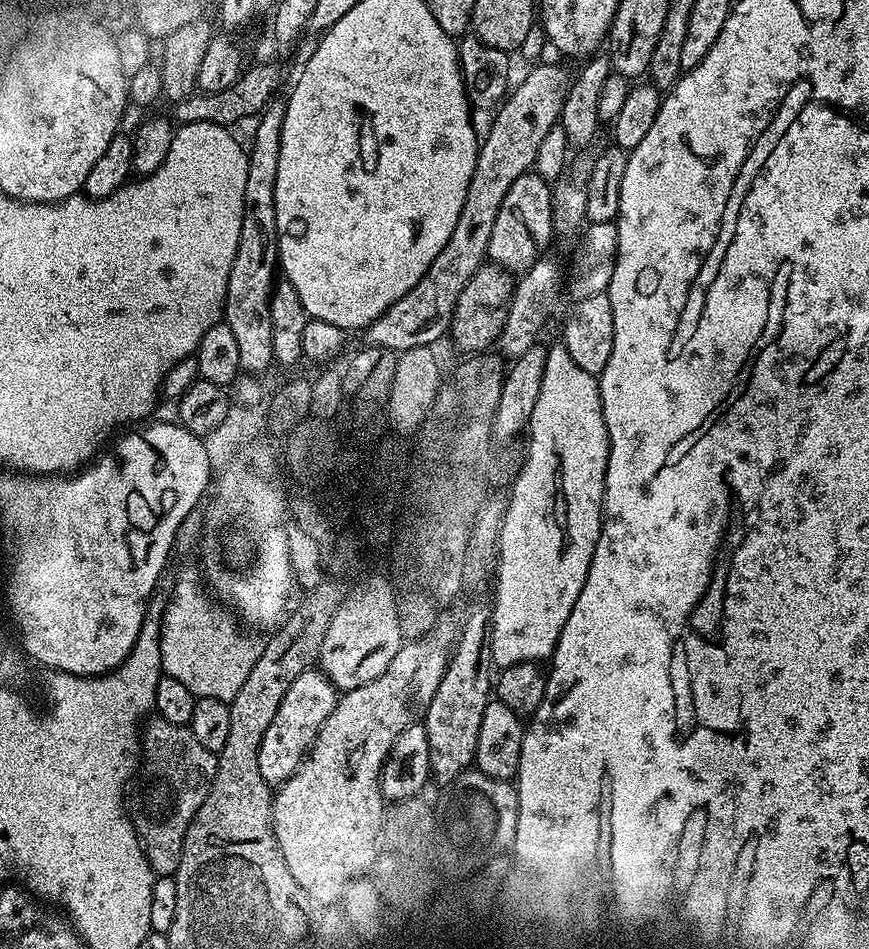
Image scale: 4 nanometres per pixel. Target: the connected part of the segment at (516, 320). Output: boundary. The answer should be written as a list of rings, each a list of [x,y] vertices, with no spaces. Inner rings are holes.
[[[545,254],[540,257],[538,262],[534,262],[534,266],[530,266],[527,272],[523,273],[515,281],[512,290],[512,301],[508,303],[508,313],[506,314],[506,322],[500,331],[500,339],[498,341],[498,348],[505,357],[515,358],[520,356],[526,350],[530,350],[530,346],[534,346],[540,339],[540,331],[544,328],[544,323],[552,316],[552,311],[556,308],[556,303],[560,300],[560,292],[562,296],[562,289],[566,284],[566,268],[565,265],[560,265],[558,261],[552,257],[552,254]]]

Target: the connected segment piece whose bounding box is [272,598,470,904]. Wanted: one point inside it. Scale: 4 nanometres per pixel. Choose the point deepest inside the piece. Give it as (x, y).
(327, 818)

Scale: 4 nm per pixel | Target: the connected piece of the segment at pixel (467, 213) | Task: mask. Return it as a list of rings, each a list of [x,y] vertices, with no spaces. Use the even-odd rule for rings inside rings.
[[[540,64],[537,68],[530,69],[525,74],[524,81],[517,88],[515,85],[503,103],[495,109],[496,117],[493,118],[488,133],[485,136],[483,133],[479,141],[474,174],[470,178],[470,190],[466,190],[466,202],[462,202],[462,214],[458,214],[458,223],[454,225],[454,234],[450,234],[450,242],[442,246],[442,254],[434,258],[430,270],[426,270],[424,277],[397,304],[387,308],[375,322],[363,329],[363,343],[367,347],[388,348],[391,352],[399,354],[411,348],[436,346],[443,336],[445,339],[449,335],[458,294],[466,290],[470,278],[474,278],[476,271],[486,263],[490,234],[494,234],[494,221],[498,218],[498,210],[502,210],[502,198],[506,198],[506,193],[515,179],[535,165],[540,143],[552,128],[557,127],[569,83],[570,72],[568,76],[566,69],[559,68],[556,64]]]

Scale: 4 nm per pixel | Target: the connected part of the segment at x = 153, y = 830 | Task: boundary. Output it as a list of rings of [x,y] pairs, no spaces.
[[[159,718],[145,723],[142,728],[142,759],[138,765],[138,783],[136,793],[131,793],[127,805],[128,814],[132,817],[132,825],[140,840],[140,849],[148,859],[148,865],[156,876],[175,877],[178,866],[182,862],[182,846],[186,838],[186,830],[198,814],[202,802],[206,802],[206,794],[216,777],[217,753],[206,750],[206,746],[198,743],[198,738],[189,730],[186,724],[166,722]]]

